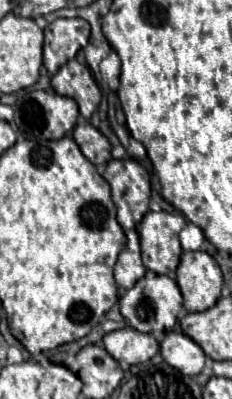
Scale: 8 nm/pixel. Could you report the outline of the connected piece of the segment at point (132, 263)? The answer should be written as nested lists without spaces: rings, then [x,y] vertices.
[[[130,230],[126,232],[126,248],[118,254],[114,276],[120,288],[130,290],[144,274],[146,274],[146,268],[140,258],[140,238],[136,230]]]

